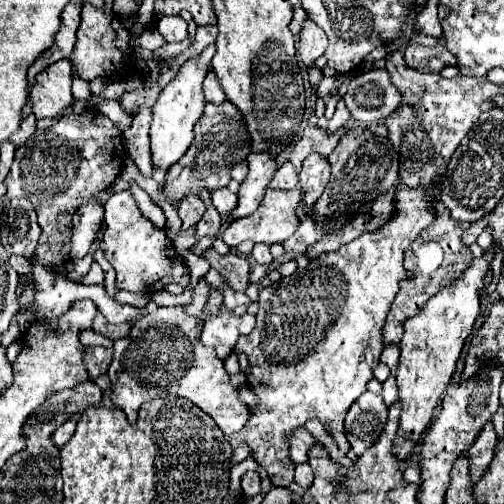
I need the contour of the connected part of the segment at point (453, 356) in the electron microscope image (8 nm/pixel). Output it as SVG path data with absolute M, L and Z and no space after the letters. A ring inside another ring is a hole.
M494 248L484 250L484 254L472 260L472 264L462 272L460 278L450 282L448 286L442 286L422 306L422 310L416 316L404 322L404 336L400 340L400 362L398 362L398 374L396 374L402 407L399 428L394 436L394 448L392 448L392 452L400 456L400 460L408 458L414 452L416 444L422 438L422 432L432 420L438 400L442 398L452 378L452 372L456 368L464 342L470 336L472 326L480 314L478 292L484 286L484 278L494 254L496 254Z

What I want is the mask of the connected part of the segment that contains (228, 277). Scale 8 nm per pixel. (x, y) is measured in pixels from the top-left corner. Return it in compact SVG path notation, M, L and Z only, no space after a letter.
M210 246L208 252L204 252L204 258L210 262L214 270L222 274L228 288L232 288L234 292L246 292L250 284L250 262L246 256L238 252L230 252L222 256L214 250L214 246Z

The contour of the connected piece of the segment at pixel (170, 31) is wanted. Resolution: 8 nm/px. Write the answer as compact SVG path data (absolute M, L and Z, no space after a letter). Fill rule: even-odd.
M158 14L156 30L164 36L166 42L182 42L182 40L188 38L186 20L184 20L182 16L166 16L166 14Z

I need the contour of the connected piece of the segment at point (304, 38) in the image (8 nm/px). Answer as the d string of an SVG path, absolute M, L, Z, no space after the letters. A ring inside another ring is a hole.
M308 18L302 26L302 32L298 36L298 52L300 52L300 58L302 62L312 68L314 66L314 60L318 56L322 56L328 48L328 38L326 34Z

